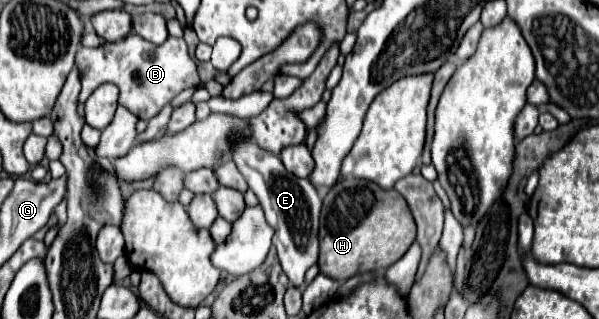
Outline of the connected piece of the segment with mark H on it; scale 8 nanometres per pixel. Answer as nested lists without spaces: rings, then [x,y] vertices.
[[[346,178],[324,196],[320,214],[320,272],[346,282],[364,272],[386,272],[416,240],[416,222],[400,192],[382,190],[370,180]]]

